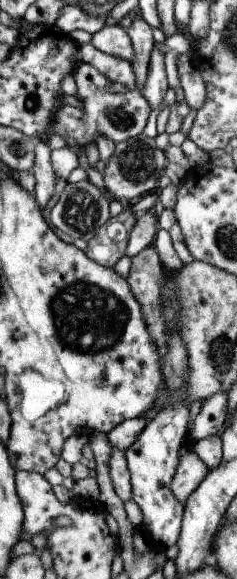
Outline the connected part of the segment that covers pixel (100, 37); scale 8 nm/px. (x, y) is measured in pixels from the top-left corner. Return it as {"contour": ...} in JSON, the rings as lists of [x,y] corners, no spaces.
{"contour":[[[119,24],[102,25],[94,34],[91,34],[89,42],[104,54],[131,61],[133,48],[127,32]]]}

